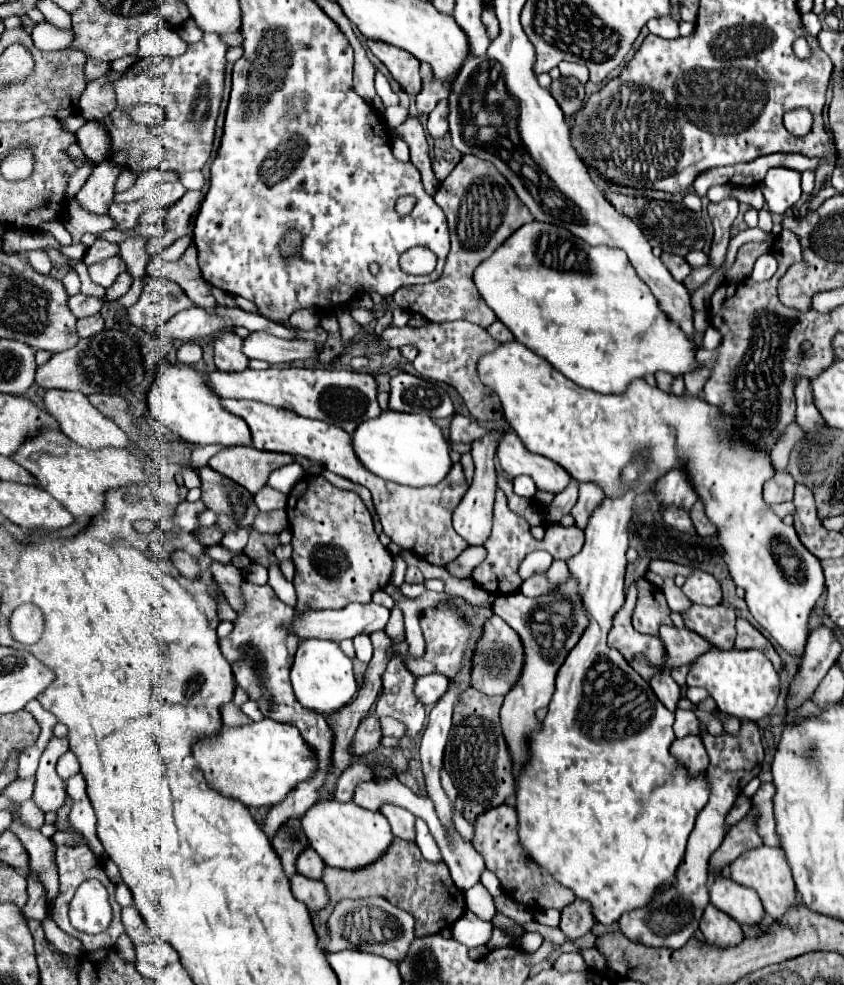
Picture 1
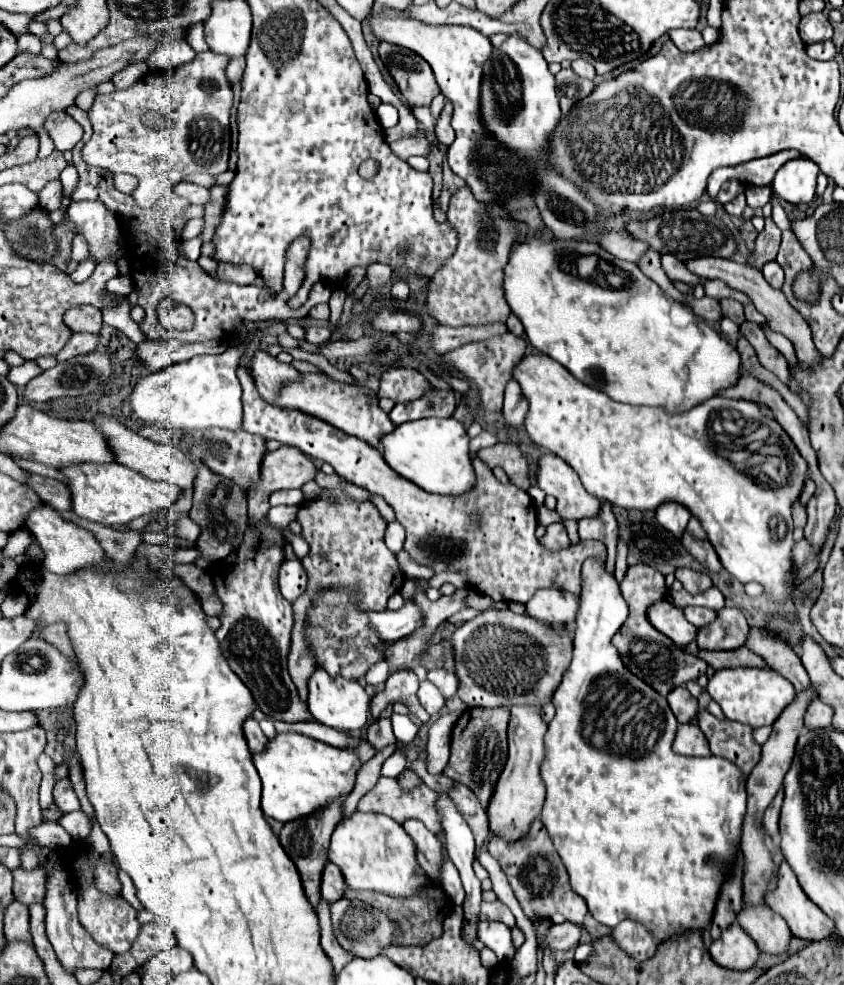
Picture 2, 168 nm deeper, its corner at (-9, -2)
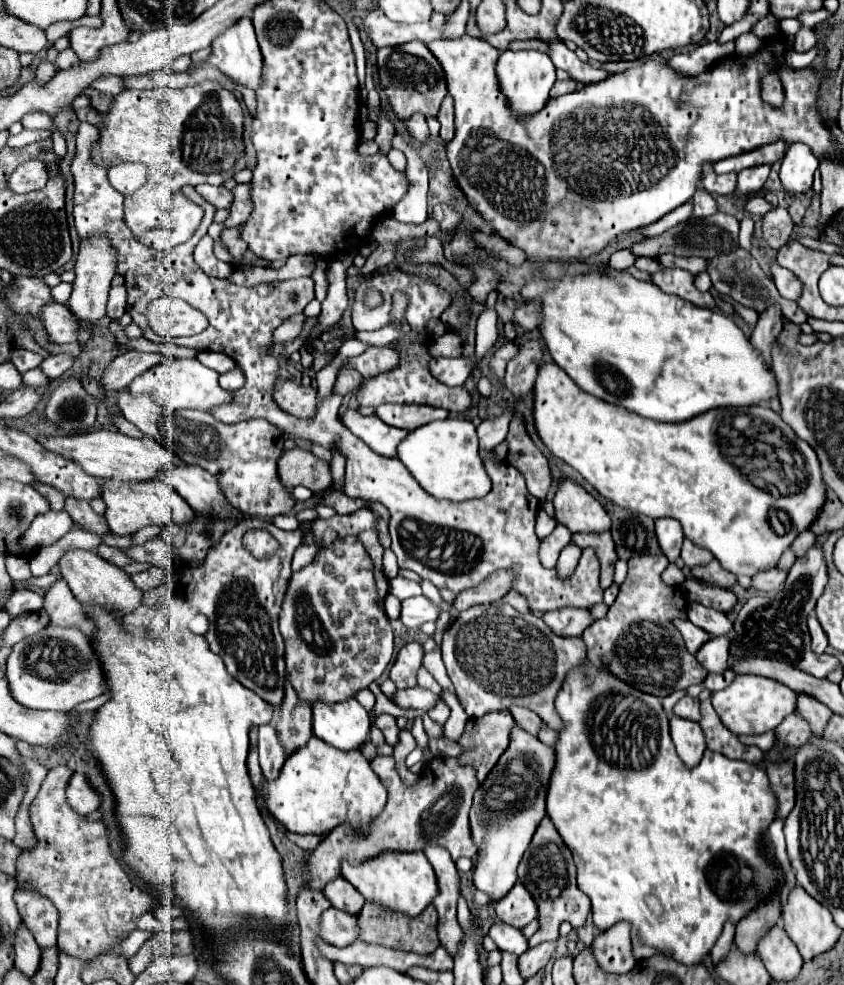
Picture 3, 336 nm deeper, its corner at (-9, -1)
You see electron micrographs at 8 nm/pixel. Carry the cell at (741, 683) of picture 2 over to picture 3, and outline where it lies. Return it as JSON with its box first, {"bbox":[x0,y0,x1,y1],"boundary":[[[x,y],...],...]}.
{"bbox":[712,675,796,735],"boundary":[[[736,675],[734,681],[722,689],[712,693],[712,705],[722,719],[722,723],[738,735],[760,735],[770,729],[776,729],[784,717],[794,713],[796,709],[796,691],[790,687],[758,675]]]}

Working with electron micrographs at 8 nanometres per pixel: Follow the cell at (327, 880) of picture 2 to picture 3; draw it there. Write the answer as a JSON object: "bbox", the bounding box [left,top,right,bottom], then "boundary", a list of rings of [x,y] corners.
{"bbox":[322,875,366,913],"boundary":[[[338,875],[334,881],[330,881],[330,885],[326,885],[326,889],[322,893],[334,907],[348,909],[350,913],[358,913],[366,901],[358,893],[358,889],[354,889],[354,885],[350,885],[342,875]]]}

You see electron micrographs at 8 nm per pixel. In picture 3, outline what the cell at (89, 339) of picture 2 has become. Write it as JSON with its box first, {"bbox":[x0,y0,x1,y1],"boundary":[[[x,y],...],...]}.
{"bbox":[40,353,74,379],"boundary":[[[58,353],[58,355],[50,355],[42,361],[40,369],[46,373],[48,379],[58,379],[60,375],[64,375],[74,363],[74,357],[68,353]]]}

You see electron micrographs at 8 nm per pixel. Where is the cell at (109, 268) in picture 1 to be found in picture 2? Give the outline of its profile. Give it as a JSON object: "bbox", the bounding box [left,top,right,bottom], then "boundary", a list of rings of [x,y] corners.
{"bbox":[106,276,132,296],"boundary":[[[116,276],[112,280],[108,280],[106,288],[112,292],[112,294],[120,294],[120,296],[128,296],[132,292],[132,280],[126,278],[126,276]]]}

